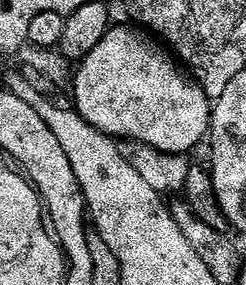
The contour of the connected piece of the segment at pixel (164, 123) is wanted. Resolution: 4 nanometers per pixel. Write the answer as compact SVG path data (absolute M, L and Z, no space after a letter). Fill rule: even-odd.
M112 26L111 30L105 33L101 45L97 45L97 49L89 53L89 57L78 60L76 67L79 68L75 71L74 110L78 111L82 119L89 121L93 129L111 136L116 141L141 142L167 154L186 156L202 139L204 142L208 138L212 100L207 98L194 78L186 79L179 72L180 64L154 38L148 37L134 26L131 27Z

